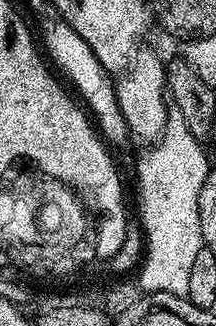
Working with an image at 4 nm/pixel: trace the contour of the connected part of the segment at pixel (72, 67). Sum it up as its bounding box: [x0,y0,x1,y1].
[41,17,132,152]

